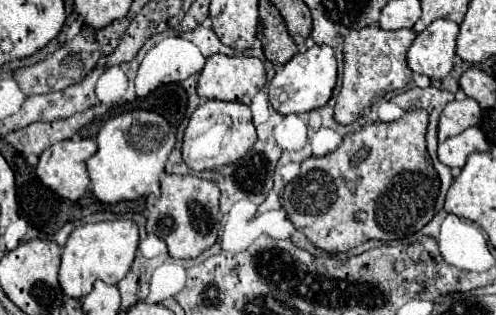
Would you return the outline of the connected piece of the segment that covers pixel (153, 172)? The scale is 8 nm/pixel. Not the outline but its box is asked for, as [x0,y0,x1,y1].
[87,111,175,203]

